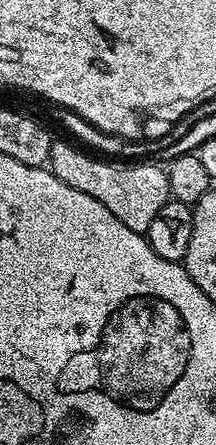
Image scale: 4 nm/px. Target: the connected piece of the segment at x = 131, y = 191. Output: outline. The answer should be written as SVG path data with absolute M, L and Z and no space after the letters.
M59 139L52 143L47 159L49 171L61 178L65 186L73 186L73 190L81 190L81 194L97 198L97 202L101 202L101 206L105 206L105 210L109 210L109 214L113 214L117 222L125 222L129 230L146 234L161 206L165 206L165 202L172 199L166 167L158 163L122 164L119 158L100 158L74 143L71 144Z

